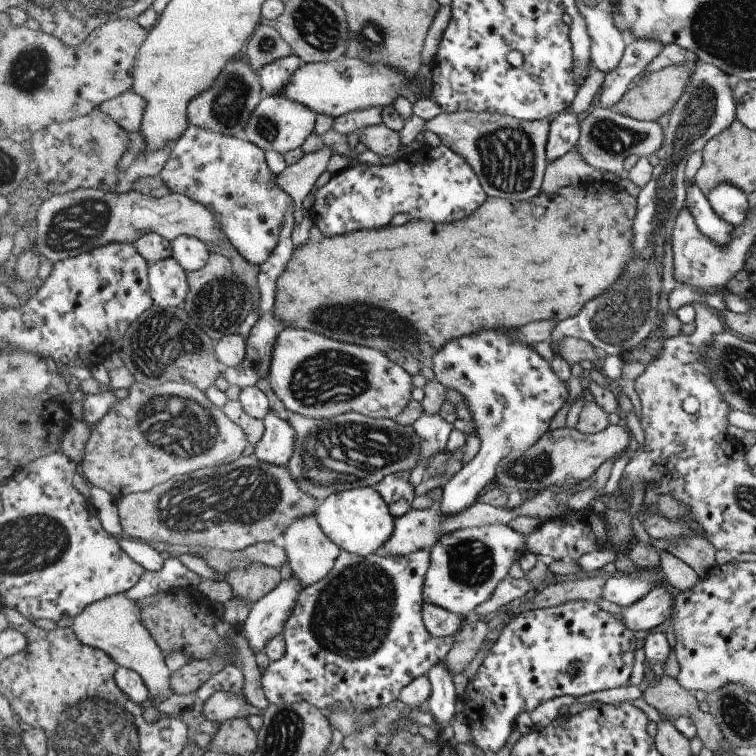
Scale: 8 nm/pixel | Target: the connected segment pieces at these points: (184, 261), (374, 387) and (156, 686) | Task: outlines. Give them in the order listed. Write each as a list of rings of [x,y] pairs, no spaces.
[[[182,235],[173,240],[174,257],[189,273],[201,270],[210,260],[211,248],[200,238]]]
[[[287,327],[278,338],[267,380],[292,411],[316,419],[356,412],[395,420],[413,398],[413,376],[383,352]]]
[[[119,593],[98,600],[75,617],[71,627],[83,644],[104,650],[121,667],[136,670],[144,678],[154,697],[163,695],[168,697],[173,693],[170,687],[172,672],[166,663],[167,652],[159,646],[157,639],[142,621],[142,608],[135,599]]]

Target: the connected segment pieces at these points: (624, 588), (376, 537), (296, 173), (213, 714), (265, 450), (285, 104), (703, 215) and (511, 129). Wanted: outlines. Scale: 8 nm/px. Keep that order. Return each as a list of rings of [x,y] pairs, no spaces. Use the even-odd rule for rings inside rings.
[[[641,571],[630,575],[615,573],[605,585],[603,600],[629,609],[637,601],[646,597],[659,584],[660,576],[651,571]]]
[[[359,487],[332,494],[315,512],[325,534],[343,551],[369,556],[380,552],[394,536],[397,519],[375,487]]]
[[[326,145],[317,152],[305,154],[297,162],[286,165],[281,172],[275,172],[274,182],[278,188],[293,196],[301,208],[305,198],[315,188],[317,178],[327,170],[333,154],[333,148]]]
[[[225,691],[216,692],[206,700],[202,711],[210,721],[220,723],[234,718],[249,718],[258,712],[245,700],[245,696],[240,697]]]
[[[271,412],[262,420],[266,431],[255,445],[253,454],[263,462],[287,468],[295,452],[296,432],[293,425]]]
[[[265,94],[257,109],[246,124],[247,138],[263,150],[274,150],[282,155],[291,153],[302,147],[315,132],[317,113],[302,104],[293,102],[283,95],[269,96]]]
[[[693,183],[688,184],[688,197],[686,202],[701,232],[716,240],[720,245],[726,245],[732,241],[734,226],[715,212],[707,195],[699,186]]]
[[[443,112],[426,121],[424,130],[435,133],[441,144],[451,147],[451,150],[470,162],[489,197],[521,202],[534,199],[542,192],[549,164],[547,145],[550,128],[558,116],[526,121],[490,112]]]

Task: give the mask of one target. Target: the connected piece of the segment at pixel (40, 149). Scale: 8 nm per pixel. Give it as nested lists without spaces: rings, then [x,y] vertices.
[[[99,110],[48,126],[35,134],[30,146],[37,177],[48,184],[54,195],[89,188],[114,191],[119,180],[117,164],[127,152],[125,132],[118,122]]]

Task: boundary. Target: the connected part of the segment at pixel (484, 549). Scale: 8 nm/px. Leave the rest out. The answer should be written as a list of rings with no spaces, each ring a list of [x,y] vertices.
[[[510,525],[471,527],[448,534],[431,549],[424,600],[462,617],[467,616],[491,598],[497,585],[508,576],[513,562],[525,552],[526,536],[518,533]]]

